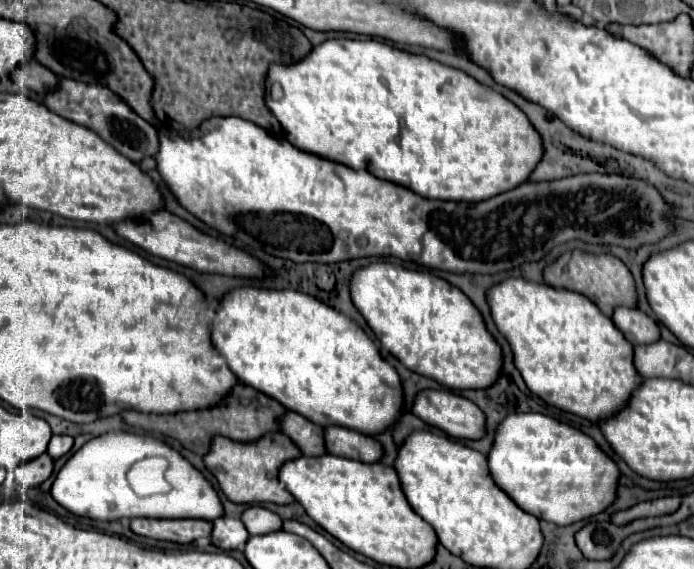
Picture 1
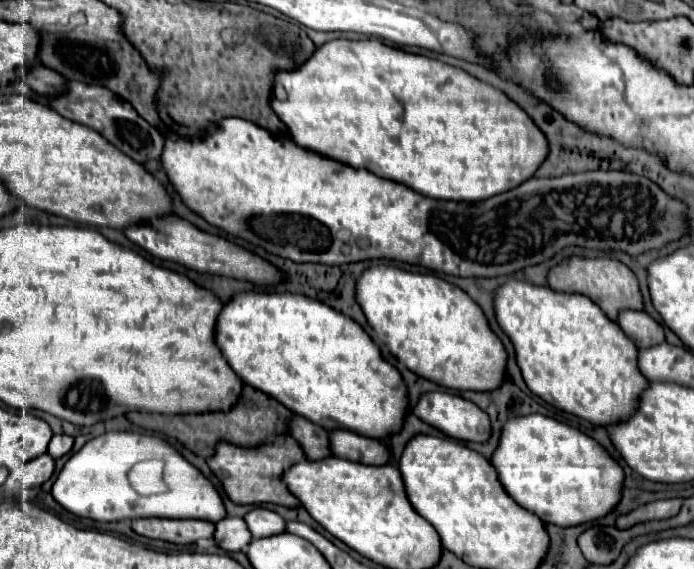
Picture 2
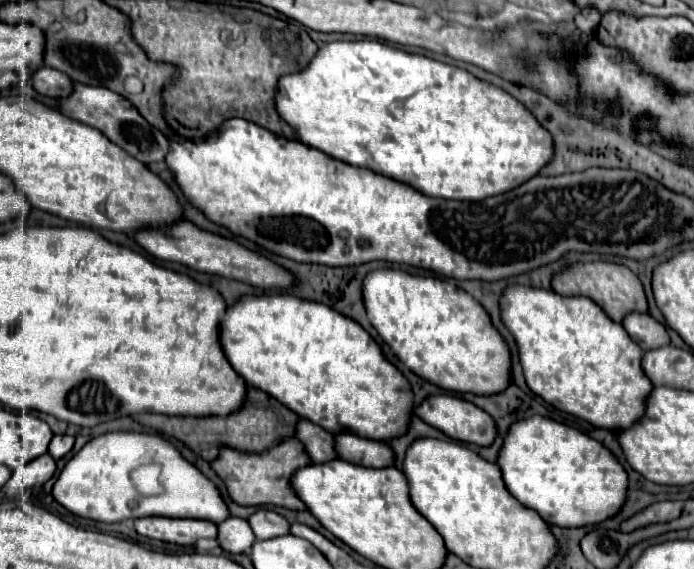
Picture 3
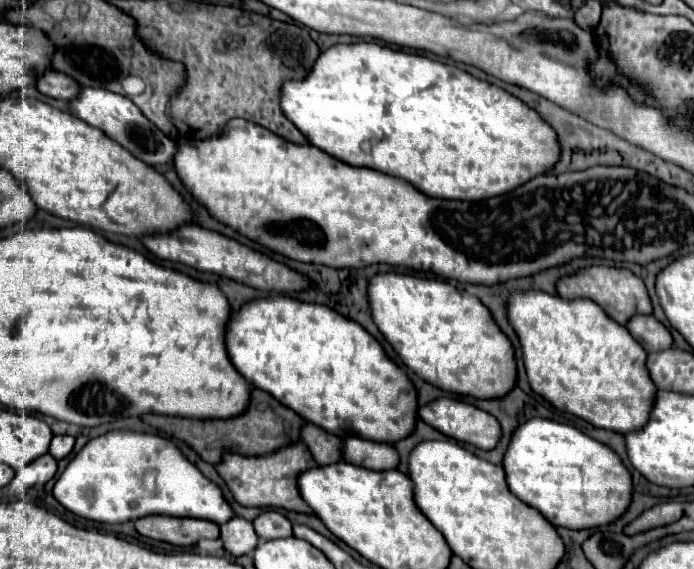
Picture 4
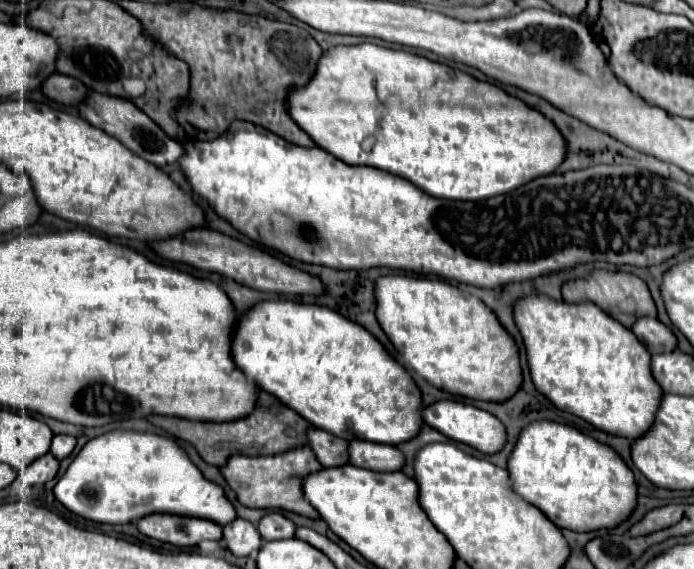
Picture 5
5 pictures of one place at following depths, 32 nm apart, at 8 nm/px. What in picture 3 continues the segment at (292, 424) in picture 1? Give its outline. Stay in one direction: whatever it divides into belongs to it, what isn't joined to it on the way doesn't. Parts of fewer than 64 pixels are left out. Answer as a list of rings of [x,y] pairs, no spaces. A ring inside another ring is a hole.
[[[300,420],[298,428],[296,428],[296,436],[300,442],[304,442],[306,452],[310,454],[310,458],[316,464],[324,464],[324,462],[338,458],[334,434],[326,432],[324,428],[320,428],[308,420]]]

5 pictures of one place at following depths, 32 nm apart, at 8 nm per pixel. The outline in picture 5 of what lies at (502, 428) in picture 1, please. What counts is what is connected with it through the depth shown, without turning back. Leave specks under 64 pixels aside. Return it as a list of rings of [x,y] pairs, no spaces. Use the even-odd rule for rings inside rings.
[[[534,422],[526,426],[508,460],[508,472],[512,476],[514,490],[524,500],[540,508],[558,528],[568,528],[574,532],[594,532],[600,528],[612,530],[624,520],[628,520],[636,508],[638,484],[624,460],[610,446],[600,444],[598,440],[584,436],[576,428],[564,424]]]

